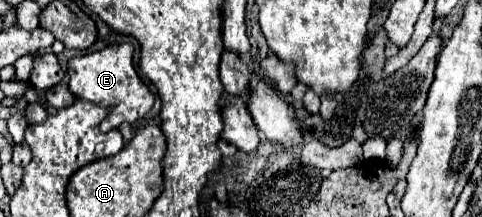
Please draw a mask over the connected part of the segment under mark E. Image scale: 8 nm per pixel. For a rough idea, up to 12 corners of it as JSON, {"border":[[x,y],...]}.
{"border":[[130,43],[68,59],[68,87],[108,109],[102,131],[134,123],[154,95]]}

